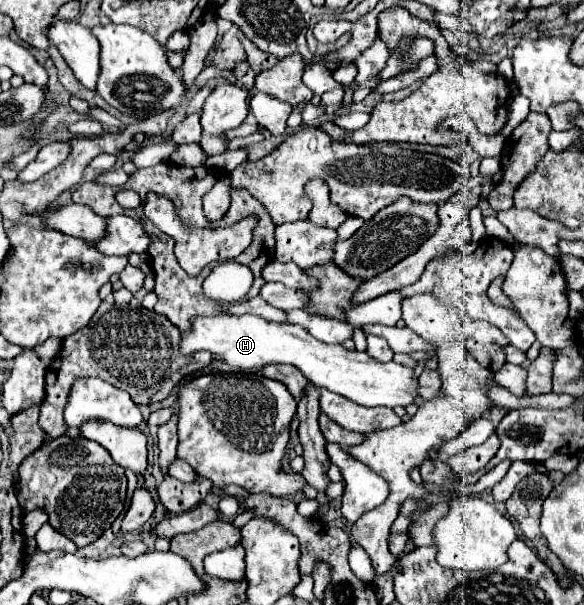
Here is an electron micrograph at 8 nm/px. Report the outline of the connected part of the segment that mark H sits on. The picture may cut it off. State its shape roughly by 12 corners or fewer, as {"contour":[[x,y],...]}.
{"contour":[[203,316],[181,352],[237,368],[293,364],[363,406],[417,402],[415,370],[295,324]]}

